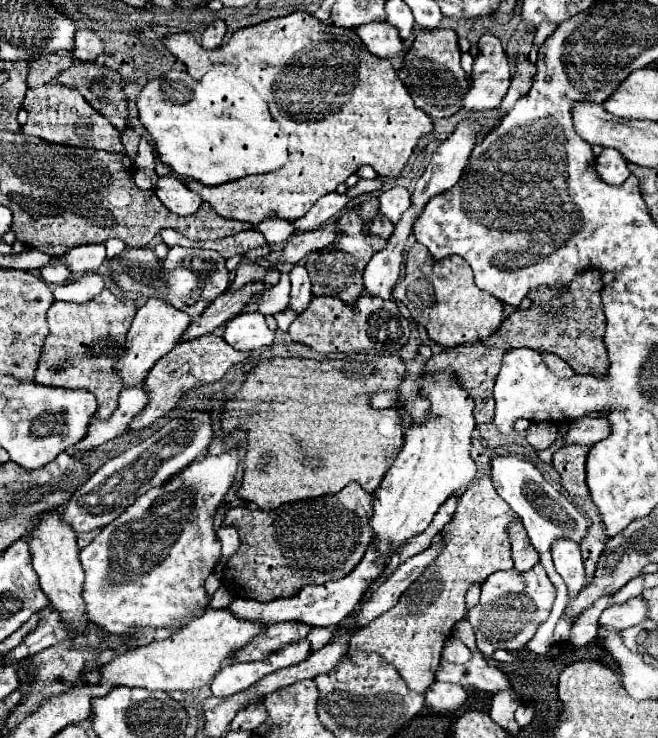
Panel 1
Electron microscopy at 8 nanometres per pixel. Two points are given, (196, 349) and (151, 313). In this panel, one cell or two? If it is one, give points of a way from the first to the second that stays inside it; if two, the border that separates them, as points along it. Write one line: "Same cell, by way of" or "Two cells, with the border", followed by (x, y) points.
Two cells, with the border (144, 383), (157, 360), (171, 352), (180, 341)

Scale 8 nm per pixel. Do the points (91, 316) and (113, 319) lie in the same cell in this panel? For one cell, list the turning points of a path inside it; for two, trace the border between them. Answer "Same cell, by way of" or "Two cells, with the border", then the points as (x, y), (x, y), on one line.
Same cell, by way of (104, 310)

